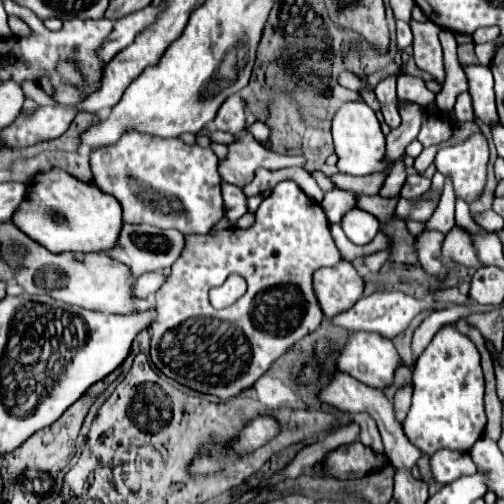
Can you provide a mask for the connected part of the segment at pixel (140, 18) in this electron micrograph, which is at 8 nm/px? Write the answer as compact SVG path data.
M148 6L136 14L128 14L128 16L114 22L112 38L108 38L108 42L104 42L104 50L100 50L100 58L104 58L102 72L104 72L106 64L114 58L114 54L124 50L136 38L138 32L142 32L146 26L150 26L156 20L158 10L160 10L160 6L158 8Z

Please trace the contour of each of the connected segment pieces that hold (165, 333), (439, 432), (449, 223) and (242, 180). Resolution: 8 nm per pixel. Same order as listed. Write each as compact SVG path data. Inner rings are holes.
M292 180L276 184L256 212L256 224L248 230L226 228L210 234L188 234L180 258L172 264L166 284L156 292L156 312L152 322L150 354L156 368L168 378L222 400L238 396L250 388L276 358L292 344L314 332L322 322L322 310L312 290L312 274L320 266L336 266L340 252L330 236L330 226L324 210L308 198ZM230 274L240 274L248 282L246 294L232 306L214 310L208 292L214 282L224 282Z
M452 324L442 326L424 350L424 354L418 358L414 370L412 408L402 424L404 434L416 448L420 448L428 456L442 448L470 452L470 448L484 434L486 428L482 398L484 376L476 346Z
M446 177L441 199L431 219L425 223L426 229L436 229L447 234L455 226L455 197L452 181Z
M244 130L230 146L228 146L228 156L218 162L218 172L220 178L228 184L236 186L246 186L252 182L254 174L258 168L286 168L286 166L302 166L304 158L300 156L286 156L286 154L276 154L272 150L266 150L260 142Z

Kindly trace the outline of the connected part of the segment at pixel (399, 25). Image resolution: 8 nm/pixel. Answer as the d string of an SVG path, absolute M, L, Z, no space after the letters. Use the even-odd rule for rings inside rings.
M396 20L396 36L398 36L398 48L404 50L412 44L412 32L410 32L410 26L408 22L404 20Z

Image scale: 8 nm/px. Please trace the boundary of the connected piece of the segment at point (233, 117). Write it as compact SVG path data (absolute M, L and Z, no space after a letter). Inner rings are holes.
M240 94L230 96L218 110L214 118L214 128L238 136L246 128L246 102Z

